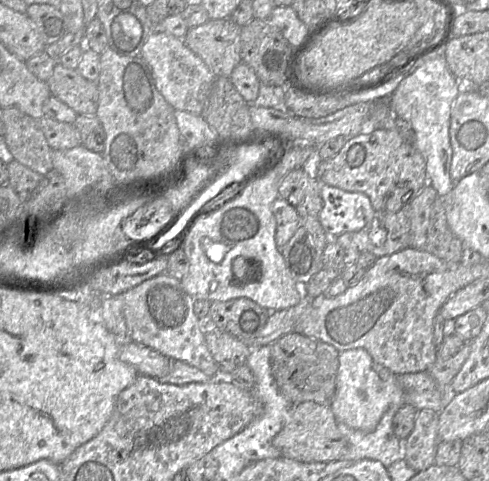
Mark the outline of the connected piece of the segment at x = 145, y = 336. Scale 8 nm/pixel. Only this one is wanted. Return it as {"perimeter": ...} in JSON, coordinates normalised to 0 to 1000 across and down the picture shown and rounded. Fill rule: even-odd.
{"perimeter":[[[337,565],[247,613],[260,705],[352,748],[397,761],[429,784],[450,784],[446,755],[438,751],[419,709],[419,672],[399,655],[397,620],[376,603],[366,580]]]}

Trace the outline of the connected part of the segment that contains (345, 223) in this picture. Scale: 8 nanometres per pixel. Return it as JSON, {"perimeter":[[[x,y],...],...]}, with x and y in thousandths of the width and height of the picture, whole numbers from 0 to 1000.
{"perimeter":[[[656,383],[661,430],[648,453],[675,495],[744,474],[763,453],[753,407],[738,399],[712,399]]]}

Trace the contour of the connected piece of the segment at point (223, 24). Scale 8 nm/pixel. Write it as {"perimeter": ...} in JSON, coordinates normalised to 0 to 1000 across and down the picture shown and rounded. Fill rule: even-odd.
{"perimeter":[[[472,37],[427,40],[413,52],[387,58],[374,83],[380,96],[419,129],[442,160],[470,160],[479,141],[495,129],[493,58]]]}

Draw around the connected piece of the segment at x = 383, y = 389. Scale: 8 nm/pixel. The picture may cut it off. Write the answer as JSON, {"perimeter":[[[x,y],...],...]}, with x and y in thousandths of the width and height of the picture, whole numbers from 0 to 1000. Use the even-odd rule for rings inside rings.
{"perimeter":[[[724,723],[695,732],[693,763],[687,782],[687,807],[677,836],[679,857],[691,877],[742,898],[761,898],[787,854],[808,836],[826,832],[855,852],[877,850],[900,857],[922,821],[916,807],[828,817],[812,780],[769,755],[742,723]]]}

